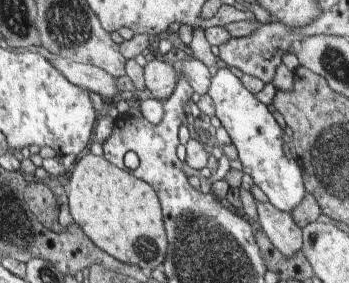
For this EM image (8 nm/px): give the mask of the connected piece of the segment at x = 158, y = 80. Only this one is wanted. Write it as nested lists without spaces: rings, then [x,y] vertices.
[[[163,60],[147,62],[143,68],[143,74],[146,89],[151,92],[154,99],[165,101],[174,94],[178,82],[177,72],[171,64]]]

